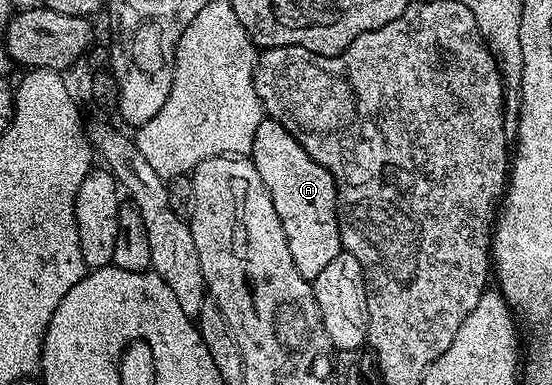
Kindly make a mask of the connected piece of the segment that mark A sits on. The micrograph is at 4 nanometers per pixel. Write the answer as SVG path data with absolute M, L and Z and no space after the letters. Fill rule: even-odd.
M263 117L260 128L256 128L256 140L252 140L252 148L249 152L256 172L260 172L260 180L264 180L264 188L272 196L272 208L276 208L276 216L280 216L280 224L284 228L284 236L288 240L288 252L292 252L292 260L296 264L296 272L308 280L320 276L320 271L336 256L343 253L340 240L340 228L338 227L338 186L334 178L323 166L316 164L308 152L284 128L273 118Z

